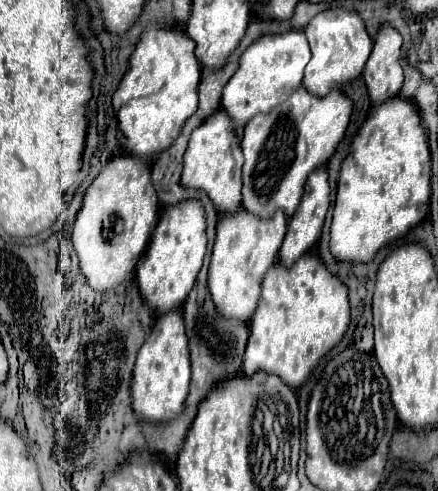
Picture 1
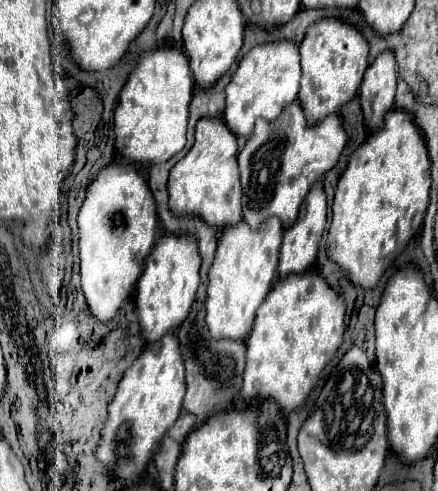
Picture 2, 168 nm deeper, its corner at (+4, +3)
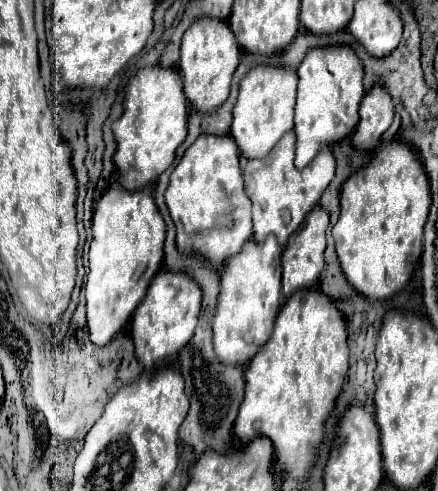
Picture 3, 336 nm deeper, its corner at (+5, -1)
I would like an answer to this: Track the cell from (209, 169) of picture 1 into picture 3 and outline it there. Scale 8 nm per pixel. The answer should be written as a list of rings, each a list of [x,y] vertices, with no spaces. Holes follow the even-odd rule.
[[[200,135],[184,153],[182,161],[170,175],[170,187],[166,191],[166,205],[176,225],[176,247],[182,253],[204,257],[208,267],[222,267],[232,255],[236,255],[244,243],[254,235],[250,199],[244,193],[244,179],[238,163],[238,147],[230,135]]]

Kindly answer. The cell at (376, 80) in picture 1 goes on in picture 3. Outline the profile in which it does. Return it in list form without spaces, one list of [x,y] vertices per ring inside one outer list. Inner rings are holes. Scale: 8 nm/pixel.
[[[378,85],[368,91],[360,105],[360,123],[352,135],[358,151],[374,151],[380,145],[382,133],[394,119],[394,103],[386,87]]]

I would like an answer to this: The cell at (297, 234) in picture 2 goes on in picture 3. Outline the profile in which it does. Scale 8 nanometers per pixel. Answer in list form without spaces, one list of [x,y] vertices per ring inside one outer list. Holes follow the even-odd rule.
[[[316,205],[310,215],[304,219],[300,229],[290,237],[288,247],[282,253],[282,293],[284,297],[296,293],[298,289],[310,289],[318,283],[320,271],[324,269],[324,249],[326,249],[326,227],[330,223],[328,211],[324,211],[320,205]]]

